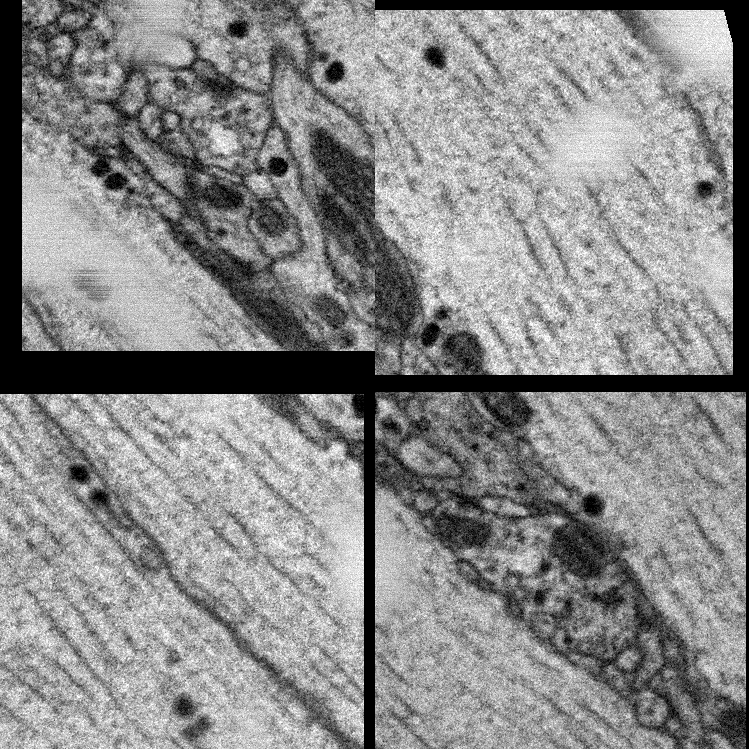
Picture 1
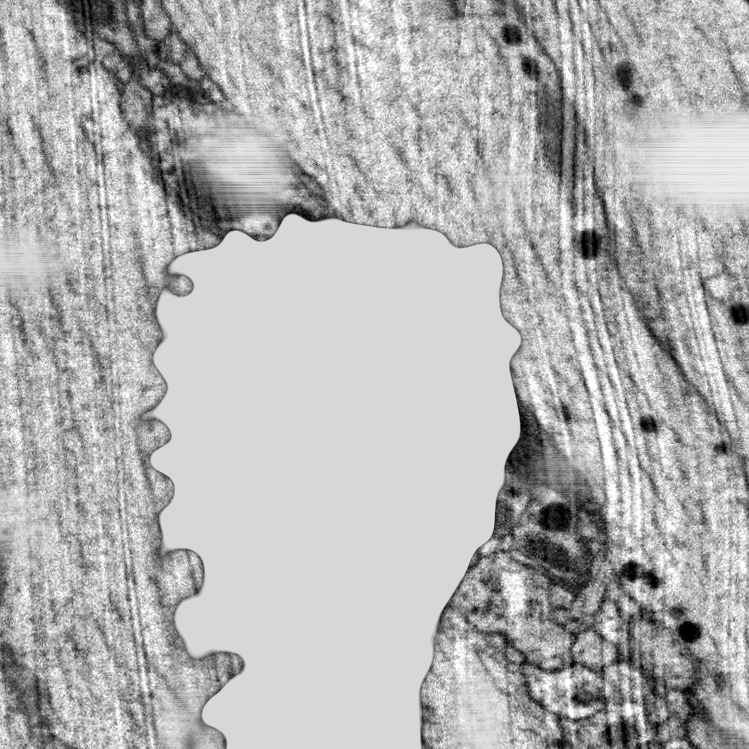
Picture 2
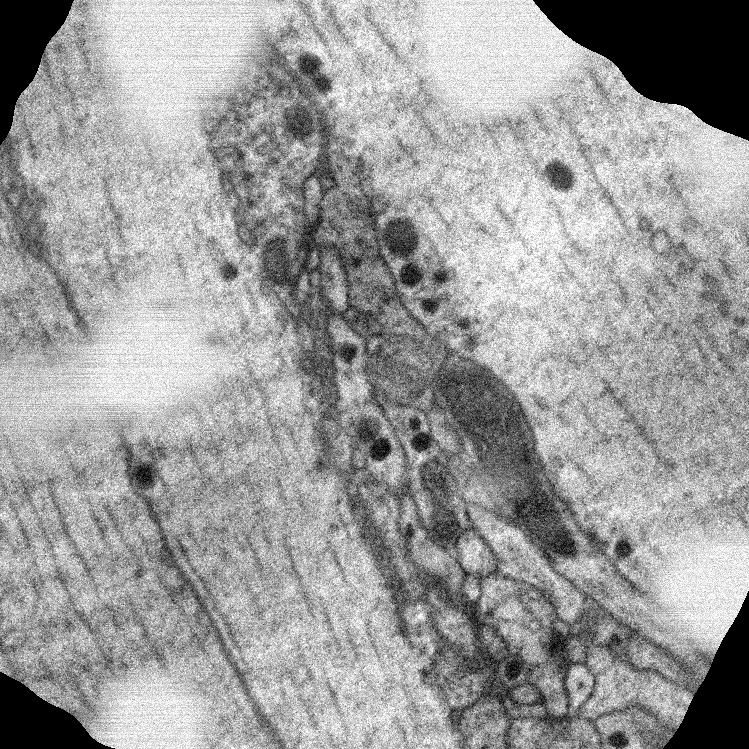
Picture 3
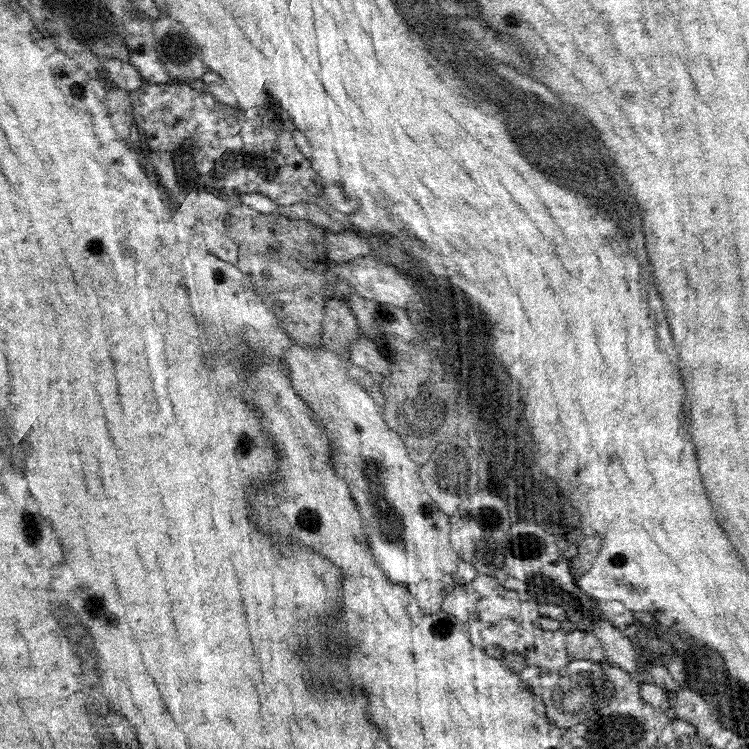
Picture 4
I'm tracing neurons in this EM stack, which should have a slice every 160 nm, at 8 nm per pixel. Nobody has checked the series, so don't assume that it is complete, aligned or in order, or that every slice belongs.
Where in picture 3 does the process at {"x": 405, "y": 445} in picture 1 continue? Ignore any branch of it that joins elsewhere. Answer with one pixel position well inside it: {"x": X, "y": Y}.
{"x": 333, "y": 279}

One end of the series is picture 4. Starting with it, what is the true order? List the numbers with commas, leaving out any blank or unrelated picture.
4, 2, 1, 3

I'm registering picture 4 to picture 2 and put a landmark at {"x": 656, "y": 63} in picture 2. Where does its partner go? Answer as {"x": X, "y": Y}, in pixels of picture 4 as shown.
{"x": 664, "y": 53}

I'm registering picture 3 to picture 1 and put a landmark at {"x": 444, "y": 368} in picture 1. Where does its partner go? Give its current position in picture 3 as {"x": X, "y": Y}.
{"x": 420, "y": 300}

